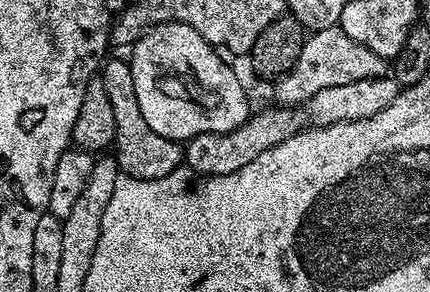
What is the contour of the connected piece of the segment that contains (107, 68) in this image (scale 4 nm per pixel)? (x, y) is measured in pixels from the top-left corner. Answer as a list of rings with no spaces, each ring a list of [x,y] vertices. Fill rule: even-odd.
[[[109,57],[101,65],[98,77],[102,80],[102,88],[106,88],[106,96],[114,108],[114,128],[116,141],[114,157],[121,175],[138,180],[158,180],[162,176],[177,173],[182,166],[181,143],[170,140],[166,136],[158,136],[142,120],[142,108],[138,108],[138,96],[134,93],[134,72],[131,65],[114,57]]]

